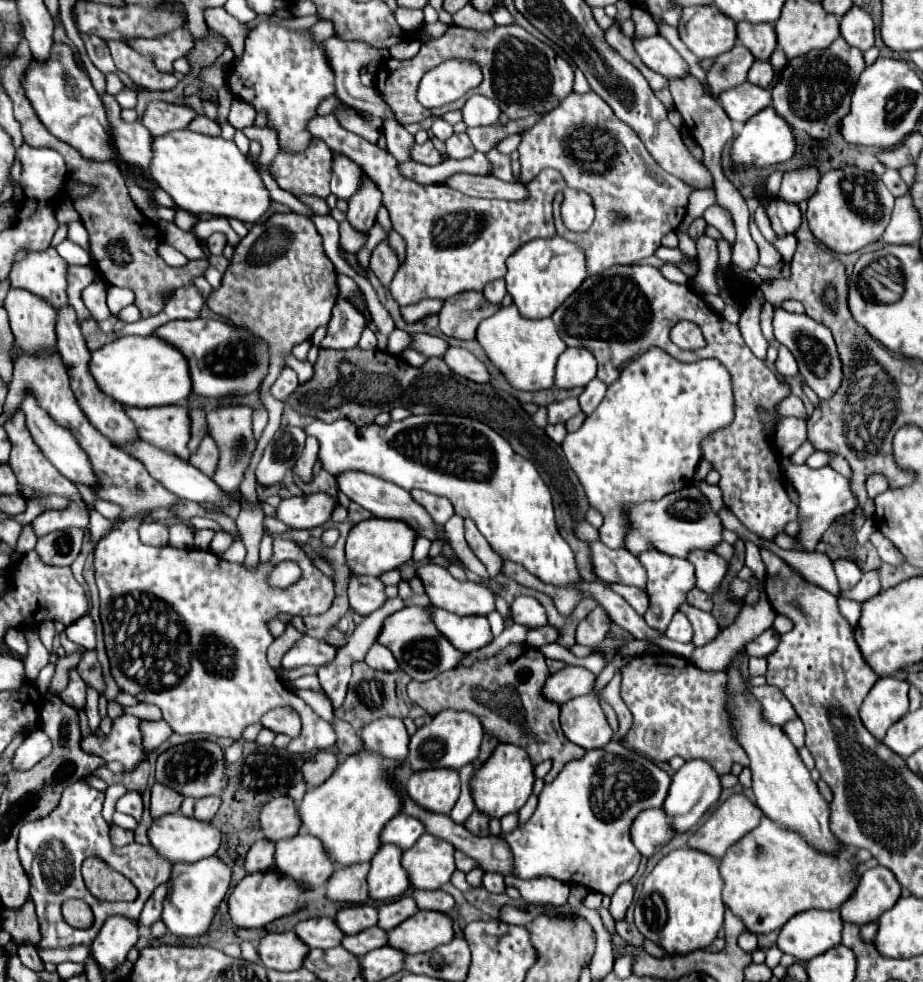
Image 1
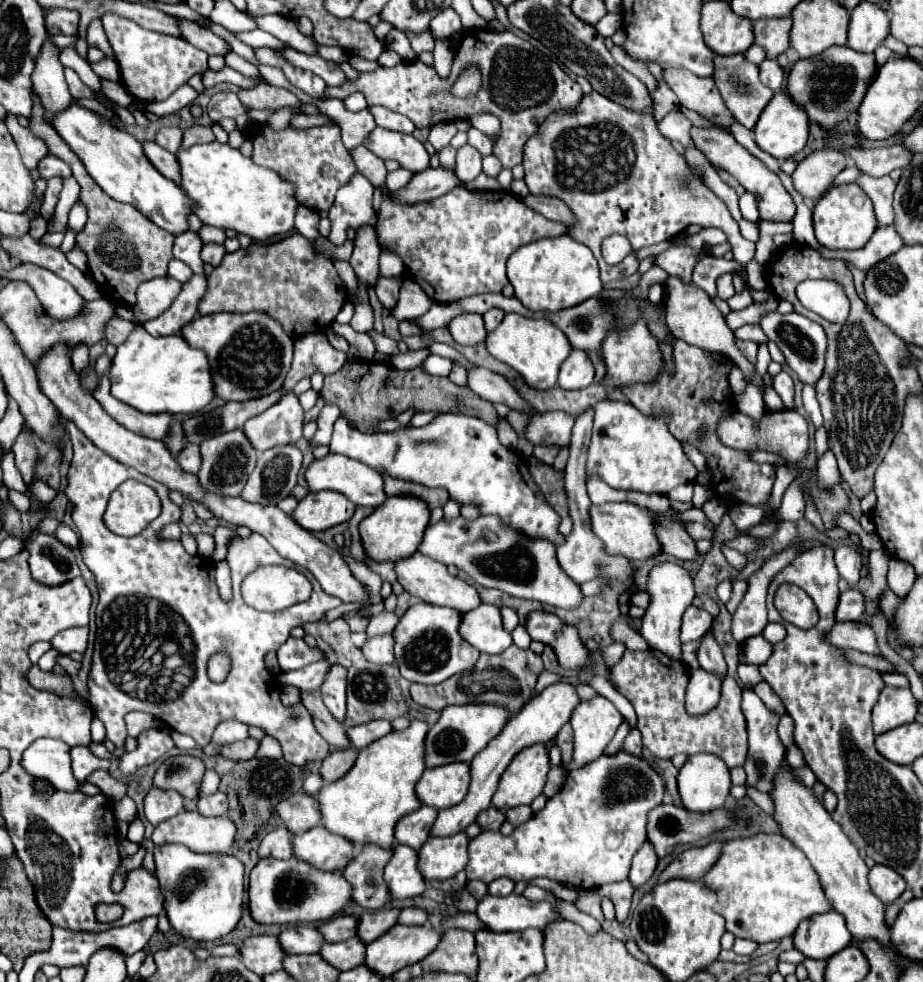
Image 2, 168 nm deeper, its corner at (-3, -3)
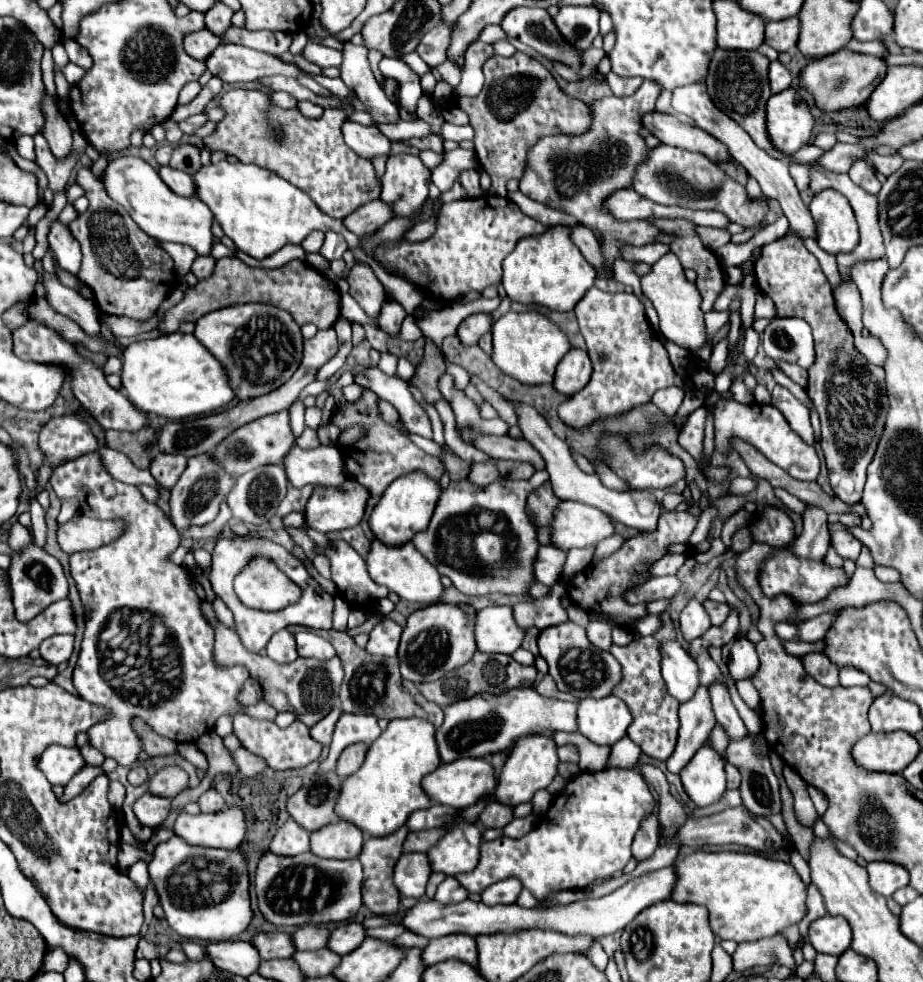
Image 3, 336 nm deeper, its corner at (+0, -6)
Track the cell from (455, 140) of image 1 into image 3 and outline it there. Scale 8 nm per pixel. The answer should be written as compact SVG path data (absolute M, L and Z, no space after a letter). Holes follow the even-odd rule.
M463 170L461 176L459 176L459 182L463 184L463 188L467 190L467 194L471 198L477 198L477 196L483 194L481 188L479 188L479 174L477 174L477 170Z

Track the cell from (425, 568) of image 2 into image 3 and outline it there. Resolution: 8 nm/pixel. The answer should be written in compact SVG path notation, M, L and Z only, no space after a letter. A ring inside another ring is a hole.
M375 540L369 550L367 570L377 584L387 586L391 592L395 592L399 598L403 598L407 602L435 604L435 602L441 602L443 592L445 592L445 586L441 584L441 574L437 572L437 568L431 566L431 562L427 558L423 558L421 552L417 552L411 542L403 544L401 548L391 548L391 546L385 546L379 540Z

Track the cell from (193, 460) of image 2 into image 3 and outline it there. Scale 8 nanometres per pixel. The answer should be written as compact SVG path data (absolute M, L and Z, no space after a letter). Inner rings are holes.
M157 452L151 462L149 472L161 486L173 488L175 480L179 480L179 476L183 474L183 468L187 468L185 456L167 456L163 452Z

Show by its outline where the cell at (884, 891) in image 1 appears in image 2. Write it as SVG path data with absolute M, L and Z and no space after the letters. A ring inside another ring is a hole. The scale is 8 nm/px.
M874 865L870 869L870 889L886 905L890 905L904 893L906 881L894 869L890 869L886 865Z

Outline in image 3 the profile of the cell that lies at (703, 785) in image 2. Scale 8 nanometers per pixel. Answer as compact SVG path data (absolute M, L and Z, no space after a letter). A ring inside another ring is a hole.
M701 746L689 764L681 770L681 782L695 806L715 804L725 794L725 760L711 748Z

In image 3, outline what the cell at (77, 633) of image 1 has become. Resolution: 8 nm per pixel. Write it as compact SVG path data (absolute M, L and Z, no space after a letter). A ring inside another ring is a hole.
M55 634L47 640L43 640L43 644L39 646L41 658L45 658L49 664L57 666L57 664L69 660L69 656L73 652L73 644L75 644L73 634Z

